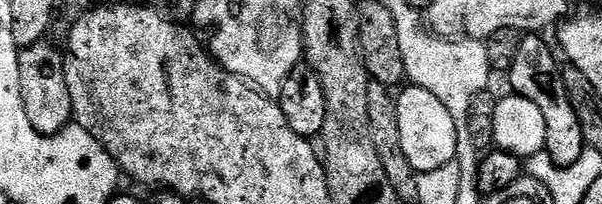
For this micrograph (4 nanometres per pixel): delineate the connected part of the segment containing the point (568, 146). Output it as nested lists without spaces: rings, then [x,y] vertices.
[[[538,35],[523,36],[520,43],[520,51],[516,51],[516,59],[512,63],[508,80],[517,96],[528,99],[540,107],[544,115],[544,127],[546,128],[545,153],[552,155],[552,159],[558,165],[571,165],[580,159],[580,155],[586,149],[586,140],[580,131],[580,119],[576,119],[576,111],[570,102],[568,91],[562,82],[562,69],[554,58],[554,53],[542,42]]]

